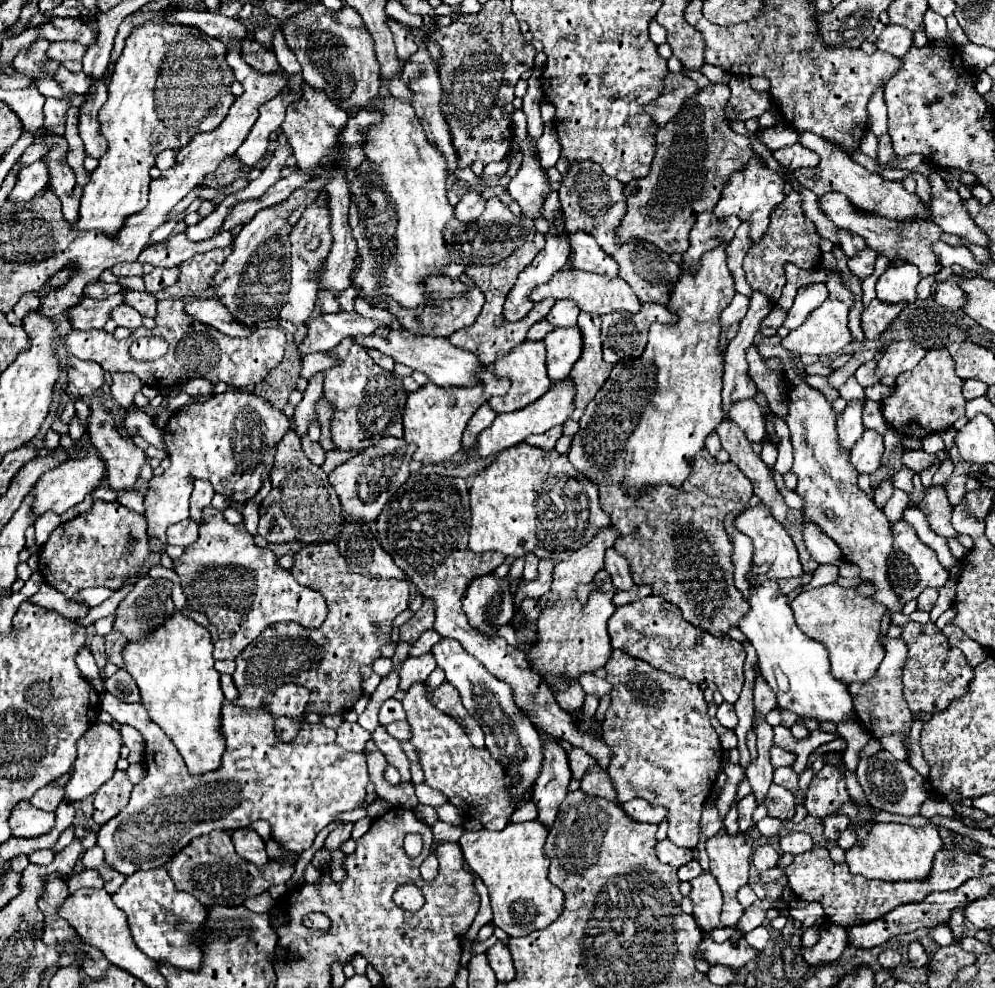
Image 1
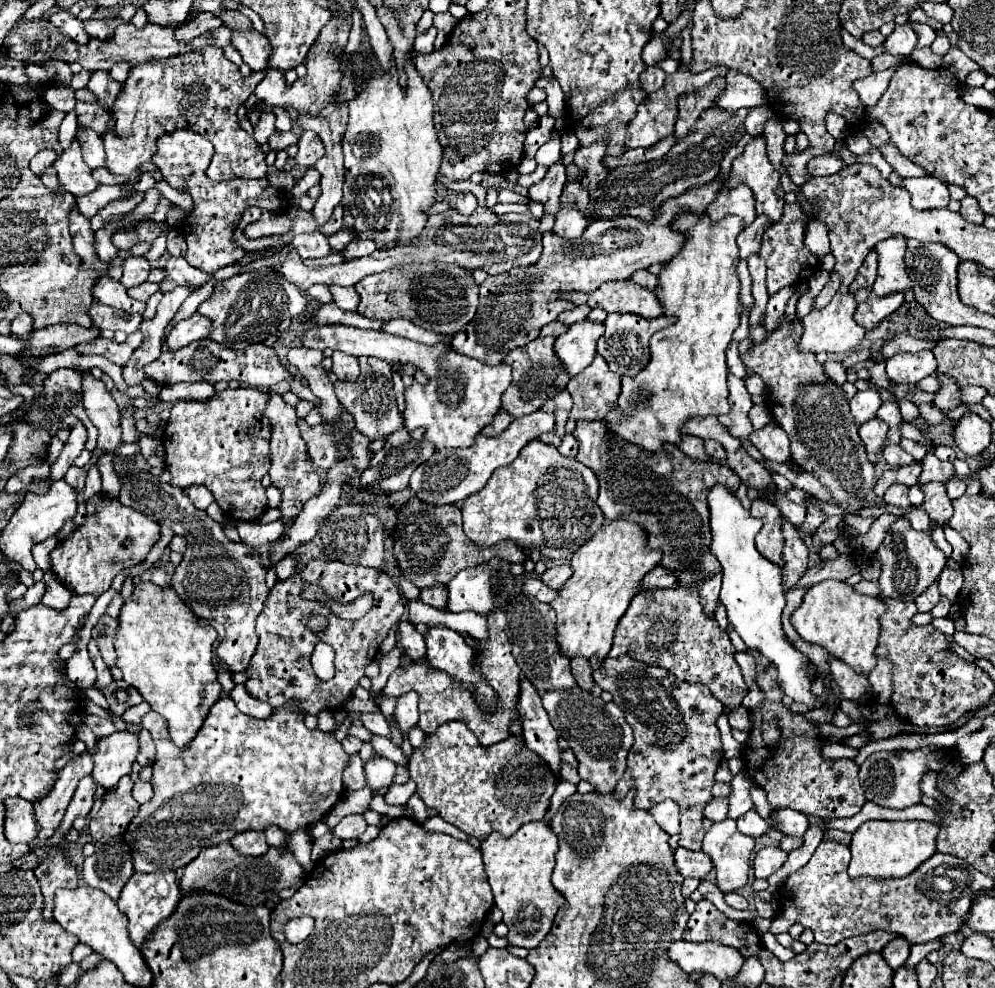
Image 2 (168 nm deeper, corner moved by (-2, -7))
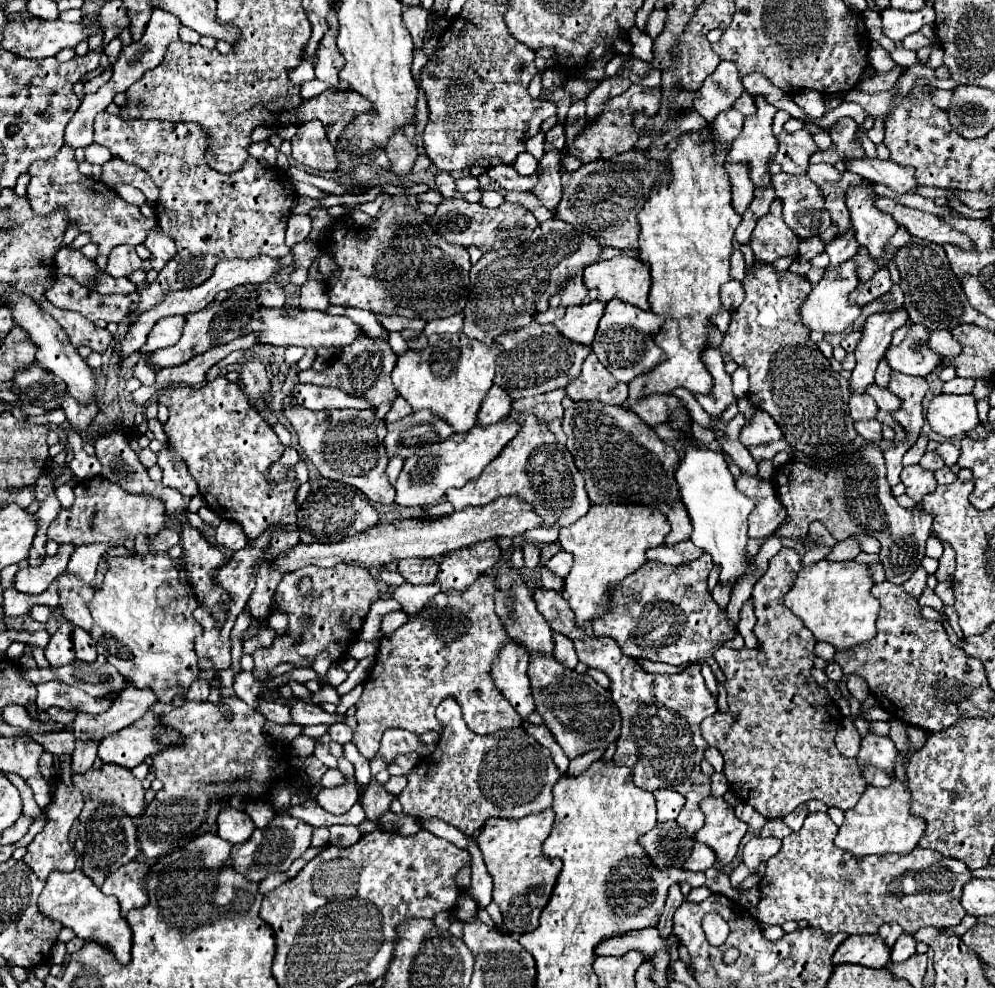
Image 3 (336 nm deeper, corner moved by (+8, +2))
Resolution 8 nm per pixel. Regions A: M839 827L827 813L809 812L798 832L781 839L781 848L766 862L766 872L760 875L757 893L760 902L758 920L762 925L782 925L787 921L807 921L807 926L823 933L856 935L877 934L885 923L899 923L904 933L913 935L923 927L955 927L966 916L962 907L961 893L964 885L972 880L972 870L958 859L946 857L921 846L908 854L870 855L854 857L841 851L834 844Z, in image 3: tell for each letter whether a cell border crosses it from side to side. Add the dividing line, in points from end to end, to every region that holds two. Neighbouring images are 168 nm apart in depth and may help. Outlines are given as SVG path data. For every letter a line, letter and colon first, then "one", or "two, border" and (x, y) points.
A: one

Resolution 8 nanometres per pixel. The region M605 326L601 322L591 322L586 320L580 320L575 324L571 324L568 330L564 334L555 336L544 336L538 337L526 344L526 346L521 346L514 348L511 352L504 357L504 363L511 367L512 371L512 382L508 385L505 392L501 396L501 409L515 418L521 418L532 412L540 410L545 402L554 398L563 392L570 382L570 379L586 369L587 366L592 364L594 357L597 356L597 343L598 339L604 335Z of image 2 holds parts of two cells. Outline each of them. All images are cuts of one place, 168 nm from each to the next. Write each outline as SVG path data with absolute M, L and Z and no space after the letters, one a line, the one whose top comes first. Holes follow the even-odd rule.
M580 320L571 324L564 334L556 337L555 351L571 375L577 376L592 364L597 356L598 339L604 335L601 322Z
M555 336L538 337L526 344L514 348L504 357L504 363L511 367L512 382L501 396L501 409L515 418L521 418L540 410L545 402L563 392L573 378L564 368L564 364L556 355Z

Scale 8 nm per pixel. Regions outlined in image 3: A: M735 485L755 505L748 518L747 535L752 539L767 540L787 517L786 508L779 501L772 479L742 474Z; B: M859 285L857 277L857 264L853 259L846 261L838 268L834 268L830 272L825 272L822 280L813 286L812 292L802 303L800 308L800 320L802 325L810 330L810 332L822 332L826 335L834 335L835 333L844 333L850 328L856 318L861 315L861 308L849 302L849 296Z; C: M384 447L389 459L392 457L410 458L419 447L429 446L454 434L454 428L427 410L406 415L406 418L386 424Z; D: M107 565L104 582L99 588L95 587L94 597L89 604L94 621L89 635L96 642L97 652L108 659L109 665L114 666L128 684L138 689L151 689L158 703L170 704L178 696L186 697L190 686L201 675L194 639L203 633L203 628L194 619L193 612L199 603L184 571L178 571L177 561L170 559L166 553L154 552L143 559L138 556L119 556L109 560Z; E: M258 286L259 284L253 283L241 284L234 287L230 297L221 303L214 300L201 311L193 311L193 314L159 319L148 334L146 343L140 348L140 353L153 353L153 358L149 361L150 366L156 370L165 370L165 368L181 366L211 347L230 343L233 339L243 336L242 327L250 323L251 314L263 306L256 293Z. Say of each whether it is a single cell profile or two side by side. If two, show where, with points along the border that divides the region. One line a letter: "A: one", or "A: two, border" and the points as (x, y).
A: one
B: one
C: one
D: one
E: two, border (185, 316), (184, 326), (179, 338), (173, 344), (152, 352)

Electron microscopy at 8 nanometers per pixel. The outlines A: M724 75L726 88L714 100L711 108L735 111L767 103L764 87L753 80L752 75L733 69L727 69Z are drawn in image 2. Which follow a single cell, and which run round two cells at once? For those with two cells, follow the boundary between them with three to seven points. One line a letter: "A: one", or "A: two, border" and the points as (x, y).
A: one

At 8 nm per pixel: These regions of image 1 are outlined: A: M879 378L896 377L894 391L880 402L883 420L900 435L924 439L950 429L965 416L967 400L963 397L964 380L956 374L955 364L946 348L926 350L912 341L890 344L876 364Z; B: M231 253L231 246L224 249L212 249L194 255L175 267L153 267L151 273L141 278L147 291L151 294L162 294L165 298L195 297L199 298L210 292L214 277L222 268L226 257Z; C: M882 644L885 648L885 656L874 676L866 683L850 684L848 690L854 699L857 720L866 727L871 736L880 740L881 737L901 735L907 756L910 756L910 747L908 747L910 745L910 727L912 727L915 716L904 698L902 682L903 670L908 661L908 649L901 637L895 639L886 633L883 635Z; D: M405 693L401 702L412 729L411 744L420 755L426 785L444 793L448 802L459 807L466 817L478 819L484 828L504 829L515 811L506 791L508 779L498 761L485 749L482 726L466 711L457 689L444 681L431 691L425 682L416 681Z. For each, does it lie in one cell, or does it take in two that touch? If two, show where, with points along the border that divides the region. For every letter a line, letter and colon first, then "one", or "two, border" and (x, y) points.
A: two, border (927, 350), (912, 369), (904, 371), (896, 377)
B: two, border (179, 266), (177, 279), (166, 287), (162, 293)
C: one
D: two, border (427, 690), (429, 702), (449, 715), (477, 748), (484, 748)

